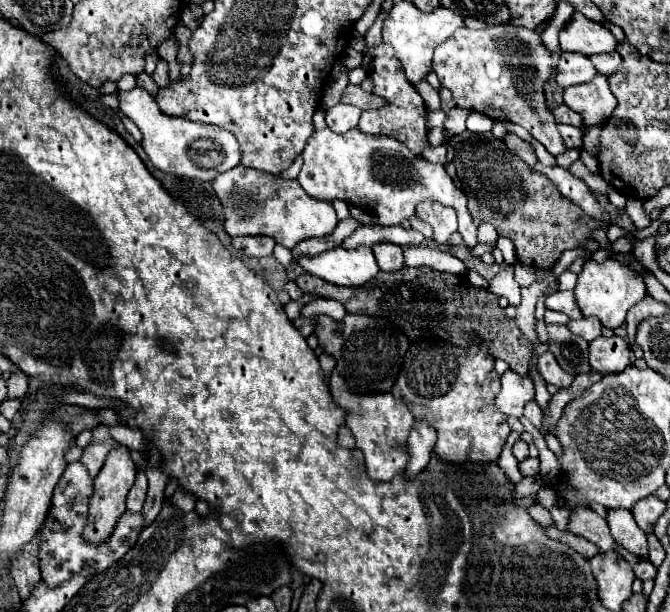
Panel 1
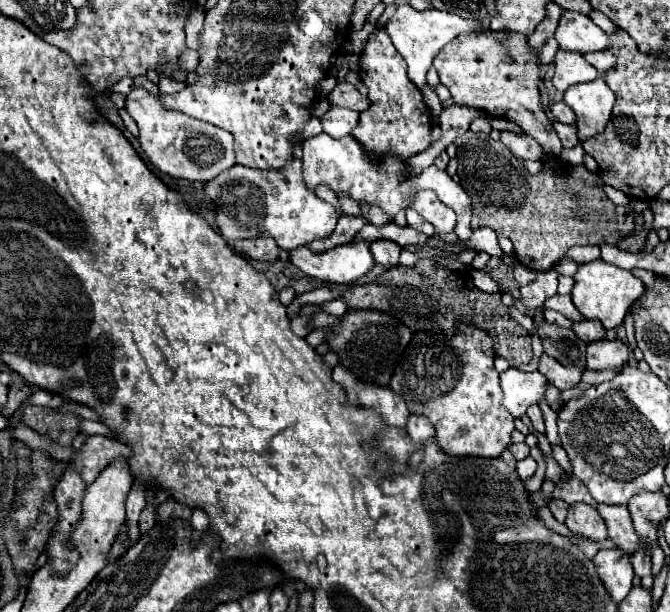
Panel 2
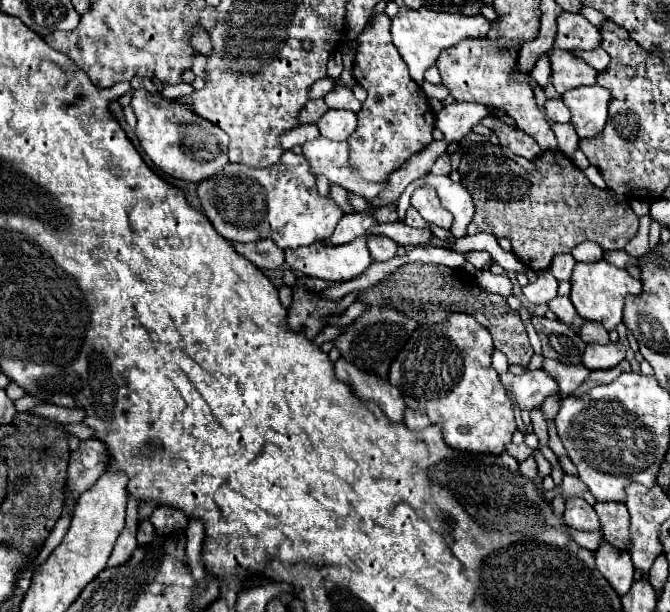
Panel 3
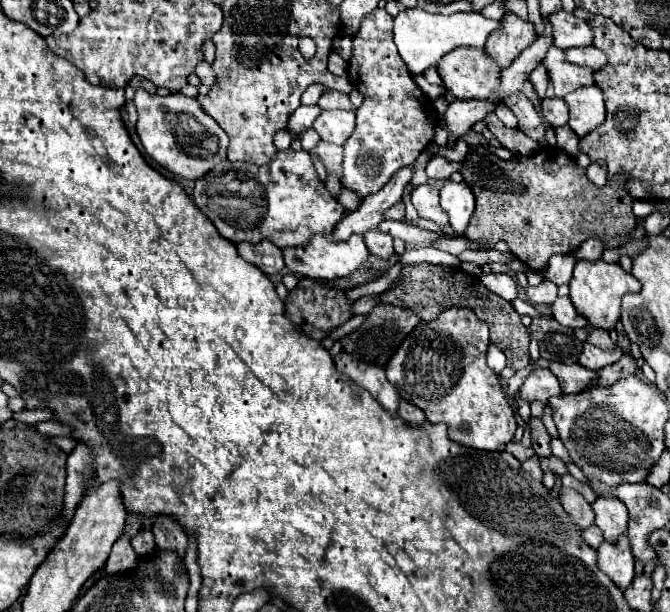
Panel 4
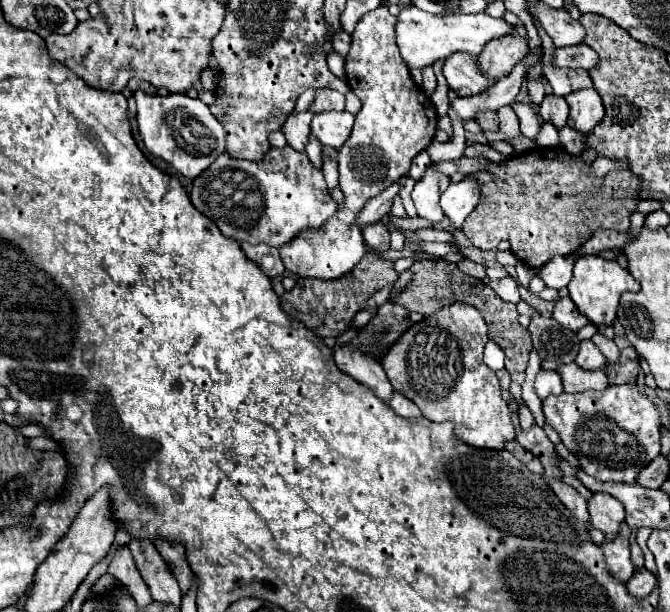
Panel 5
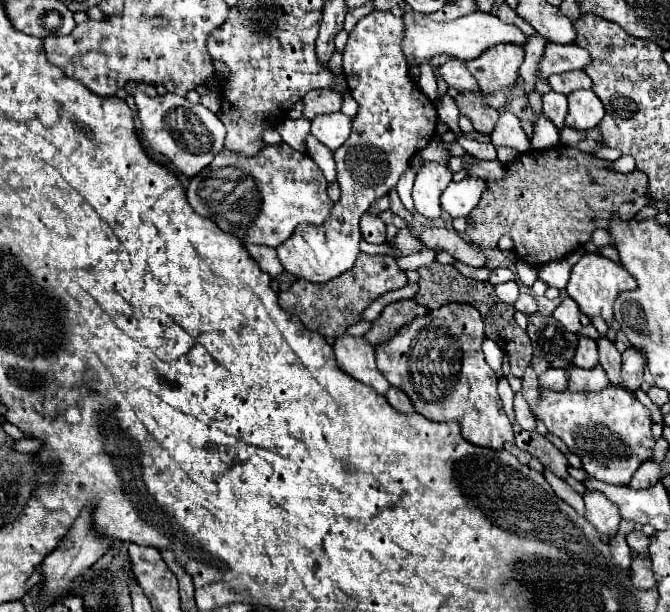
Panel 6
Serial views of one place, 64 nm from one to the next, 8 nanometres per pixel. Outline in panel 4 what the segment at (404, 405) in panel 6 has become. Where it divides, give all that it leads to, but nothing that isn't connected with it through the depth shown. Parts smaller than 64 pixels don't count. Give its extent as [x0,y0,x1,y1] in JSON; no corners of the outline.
[398,398,426,426]

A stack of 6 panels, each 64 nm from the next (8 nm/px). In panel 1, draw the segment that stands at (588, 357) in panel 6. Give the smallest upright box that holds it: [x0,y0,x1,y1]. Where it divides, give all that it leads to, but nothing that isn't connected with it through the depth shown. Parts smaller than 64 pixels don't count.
[590,336,630,374]

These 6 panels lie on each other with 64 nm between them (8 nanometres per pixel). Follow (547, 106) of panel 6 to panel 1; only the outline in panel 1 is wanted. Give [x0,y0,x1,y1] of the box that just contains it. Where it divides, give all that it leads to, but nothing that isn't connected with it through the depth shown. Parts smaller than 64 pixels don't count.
[552,104,582,128]

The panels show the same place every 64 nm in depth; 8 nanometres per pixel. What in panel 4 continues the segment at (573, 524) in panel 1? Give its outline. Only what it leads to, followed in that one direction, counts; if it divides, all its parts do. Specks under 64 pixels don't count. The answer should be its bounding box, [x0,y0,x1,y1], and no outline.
[560,488,594,530]

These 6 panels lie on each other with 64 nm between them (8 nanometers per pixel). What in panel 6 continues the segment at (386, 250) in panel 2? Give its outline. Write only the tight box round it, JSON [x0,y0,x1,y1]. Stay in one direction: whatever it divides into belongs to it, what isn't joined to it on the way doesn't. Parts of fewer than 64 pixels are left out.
[360,214,386,244]

